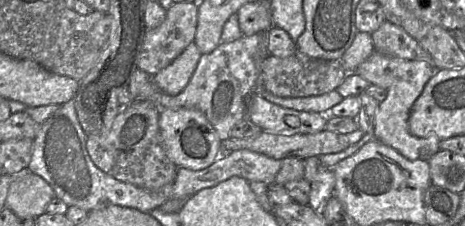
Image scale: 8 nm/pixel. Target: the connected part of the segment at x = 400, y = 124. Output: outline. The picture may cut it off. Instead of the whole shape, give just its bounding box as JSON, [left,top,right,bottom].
[354,51,440,161]

